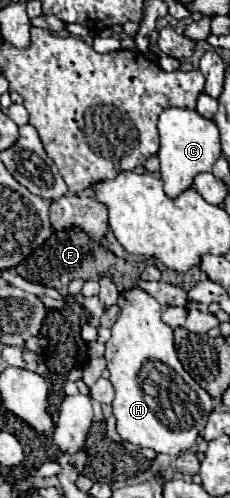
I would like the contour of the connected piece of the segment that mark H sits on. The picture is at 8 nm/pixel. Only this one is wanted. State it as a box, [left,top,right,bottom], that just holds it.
[104,288,214,454]

